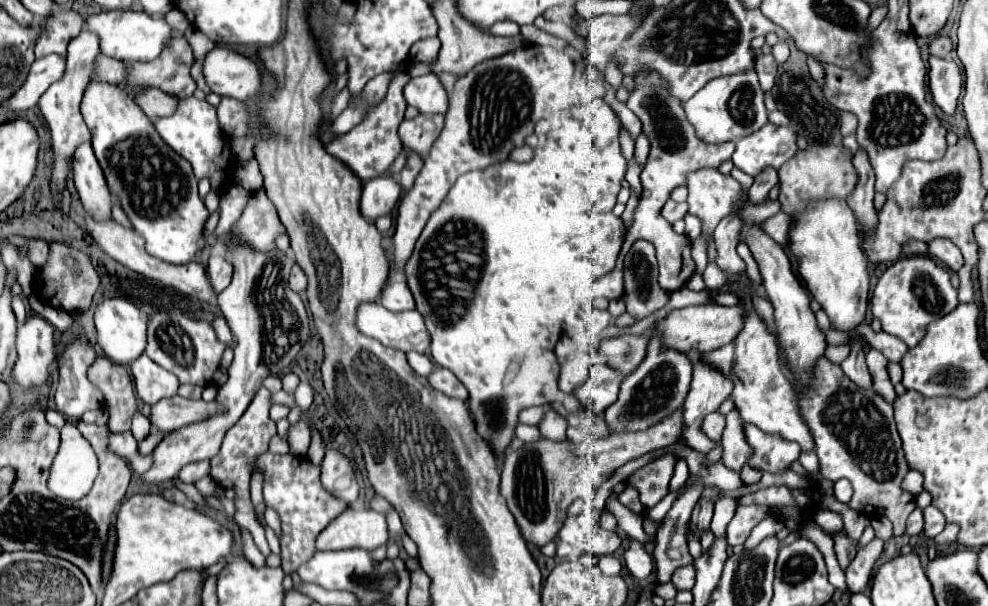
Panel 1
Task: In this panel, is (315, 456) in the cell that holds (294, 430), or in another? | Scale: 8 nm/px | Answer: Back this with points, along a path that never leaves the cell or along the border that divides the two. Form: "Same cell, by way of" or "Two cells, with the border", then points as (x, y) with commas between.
Two cells, with the border (306, 457), (312, 439), (312, 431), (310, 428), (311, 425)

